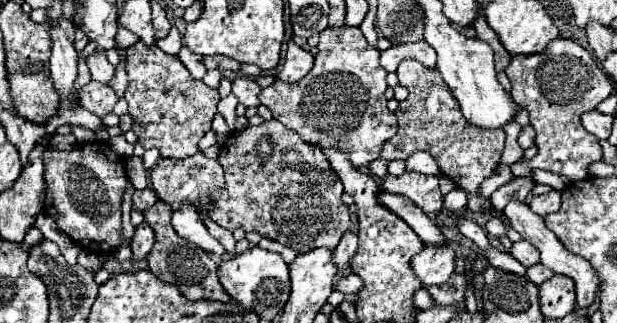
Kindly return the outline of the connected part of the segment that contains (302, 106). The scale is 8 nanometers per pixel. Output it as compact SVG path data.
M327 27L319 41L313 69L297 83L275 83L261 91L261 103L303 141L339 147L349 153L355 167L381 157L381 145L397 133L397 117L387 109L387 71L379 65L379 51L367 43L357 27Z

